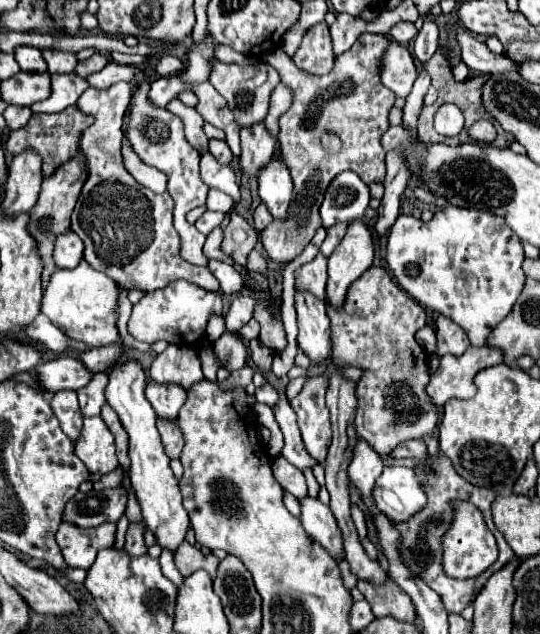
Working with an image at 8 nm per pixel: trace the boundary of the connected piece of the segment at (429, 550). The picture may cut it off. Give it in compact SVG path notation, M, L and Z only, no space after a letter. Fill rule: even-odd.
M440 453L440 457L436 457L436 459L434 459L434 457L428 457L428 459L430 459L430 465L432 465L432 469L434 469L434 475L424 475L424 473L418 469L418 477L420 477L420 481L422 481L422 485L424 485L426 495L428 495L428 503L426 503L426 507L424 507L420 513L416 513L414 517L410 517L410 521L396 523L396 525L398 525L398 531L402 533L404 557L406 557L408 565L414 569L414 573L418 573L418 575L428 583L428 587L432 587L432 589L442 597L442 603L444 603L446 611L462 613L467 606L471 605L474 595L482 589L482 585L488 581L488 577L490 577L492 573L500 571L500 569L502 569L506 563L510 563L516 555L514 555L514 551L510 549L510 545L504 541L502 533L500 533L500 531L494 527L494 523L492 523L490 503L494 501L496 493L490 491L490 489L482 489L482 487L470 485L468 481L464 481L462 477L458 477L458 473L454 471L454 467L450 465L450 459L448 459L444 453ZM450 499L464 499L464 501L474 503L474 505L482 511L484 521L488 523L488 529L490 529L492 535L496 537L496 543L498 543L498 549L500 549L498 561L496 561L486 573L482 573L478 579L472 579L472 581L468 581L468 583L462 583L462 581L458 581L458 579L452 579L452 577L446 577L442 565L440 565L440 559L442 559L440 553L442 553L442 549L440 549L438 541L440 541L440 535L442 535L442 519L444 519L444 521L450 519L450 505L448 505Z

